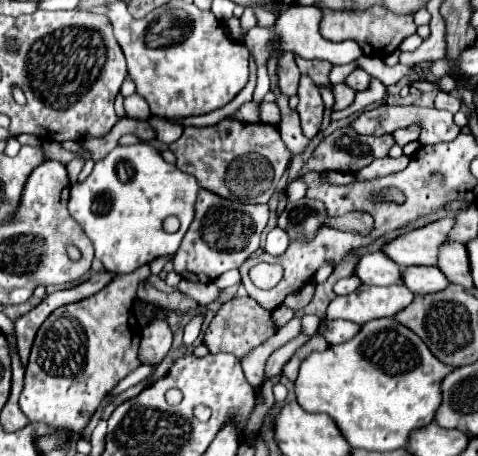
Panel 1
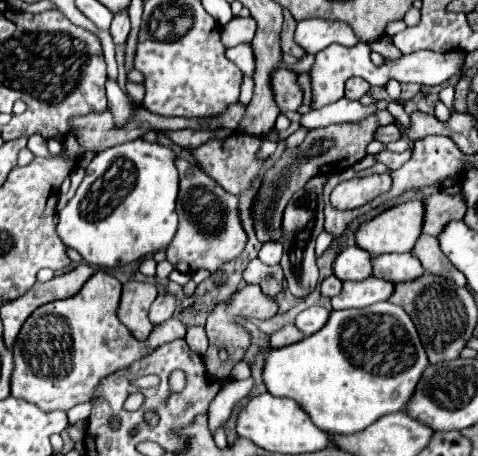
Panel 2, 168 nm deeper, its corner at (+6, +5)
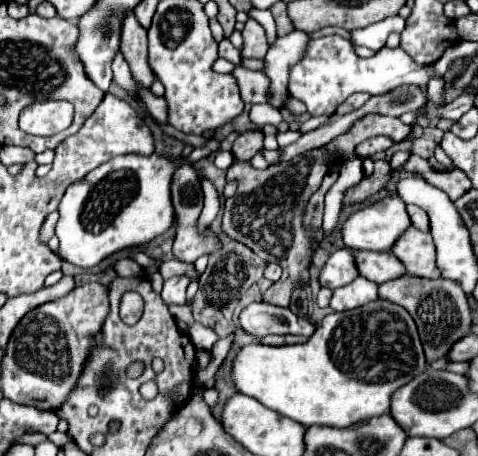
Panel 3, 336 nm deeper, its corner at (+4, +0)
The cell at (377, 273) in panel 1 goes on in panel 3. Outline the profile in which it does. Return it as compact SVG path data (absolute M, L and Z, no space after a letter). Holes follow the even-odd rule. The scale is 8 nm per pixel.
M344 247L338 249L336 253L330 255L330 259L326 261L322 273L320 273L320 283L324 287L330 289L338 289L342 285L352 283L358 277L358 267L356 267L356 259L354 259L354 251Z

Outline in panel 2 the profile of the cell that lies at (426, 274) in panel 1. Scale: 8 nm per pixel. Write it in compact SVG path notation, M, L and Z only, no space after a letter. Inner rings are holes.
M410 252L382 254L382 256L372 256L372 274L396 284L422 276L424 268L414 256L410 256Z

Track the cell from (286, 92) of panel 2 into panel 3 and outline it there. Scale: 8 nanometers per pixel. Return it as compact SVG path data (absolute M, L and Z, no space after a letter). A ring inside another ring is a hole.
M236 67L232 75L238 79L240 95L250 103L268 103L270 101L270 79L262 71L250 71Z

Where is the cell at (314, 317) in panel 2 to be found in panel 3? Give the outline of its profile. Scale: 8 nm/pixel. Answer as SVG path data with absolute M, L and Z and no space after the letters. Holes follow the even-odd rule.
M252 303L240 313L240 325L246 333L264 337L264 335L304 335L312 337L316 325L304 317L294 315L290 309L274 307L268 303Z

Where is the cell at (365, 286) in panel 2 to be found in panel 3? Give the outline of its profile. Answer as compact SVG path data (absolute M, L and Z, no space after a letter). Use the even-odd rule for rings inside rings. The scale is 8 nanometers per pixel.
M356 277L350 285L344 285L334 291L330 307L334 311L348 311L372 303L376 299L378 299L378 285L364 277Z

